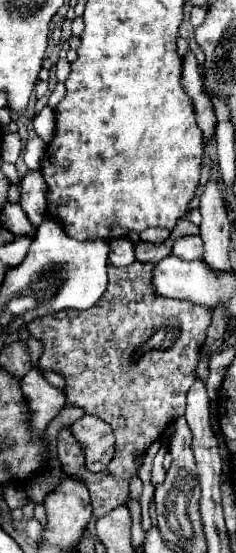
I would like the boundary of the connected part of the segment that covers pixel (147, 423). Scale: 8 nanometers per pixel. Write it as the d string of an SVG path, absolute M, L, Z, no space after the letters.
M134 262L128 268L108 266L108 288L100 302L92 310L60 310L34 318L26 324L26 330L44 344L44 354L40 358L40 370L56 370L66 378L66 402L84 408L86 414L94 414L108 422L116 434L116 454L104 472L90 472L84 466L84 454L80 444L72 438L68 428L58 434L58 458L64 474L78 476L90 490L90 500L94 506L94 516L100 518L128 498L128 480L140 470L138 454L144 456L146 448L164 432L166 422L170 424L178 416L184 416L186 394L196 380L196 366L200 362L200 352L206 340L206 330L212 320L212 308L192 304L188 300L168 300L156 298L152 294L152 266Z

